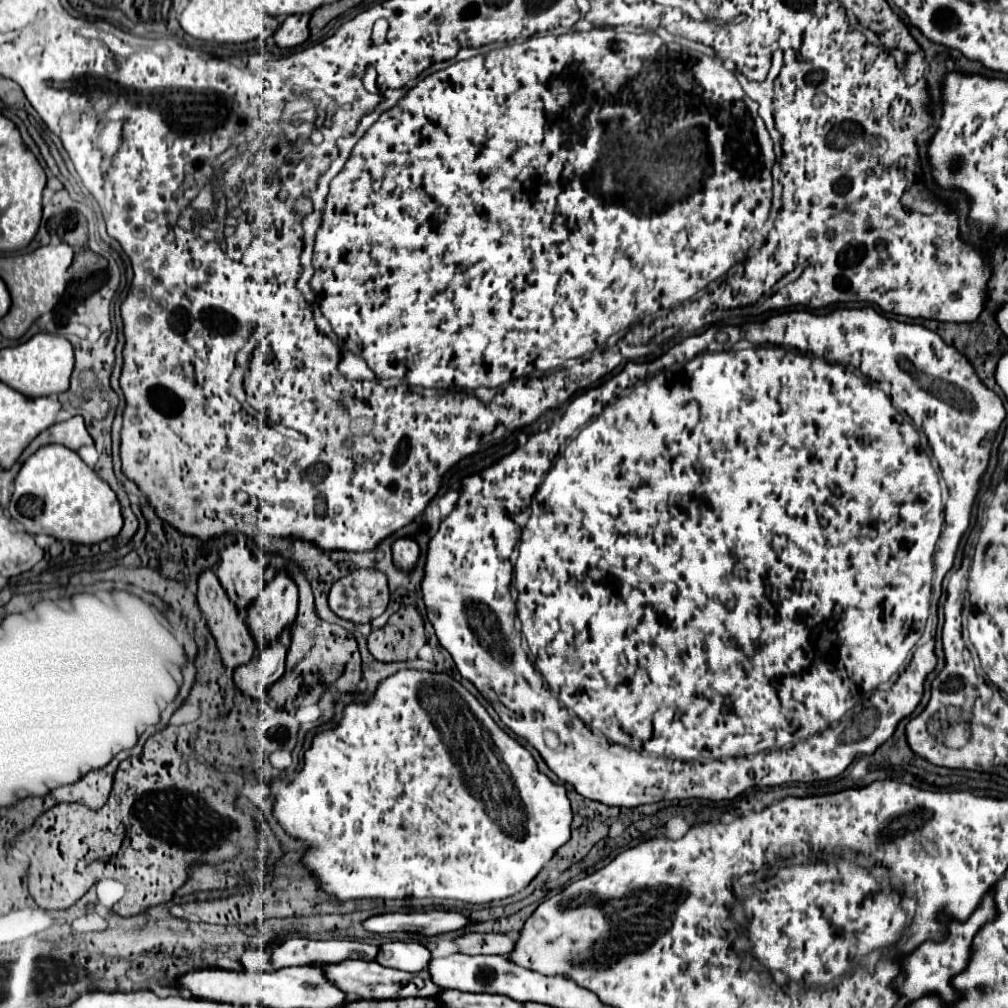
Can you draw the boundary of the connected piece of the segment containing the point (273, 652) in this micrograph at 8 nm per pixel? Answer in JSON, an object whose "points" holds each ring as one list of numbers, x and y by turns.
{"points":[[290,633,278,635,278,639,270,641,268,647,258,651,248,663,234,669,234,681,242,693,264,701,268,687,278,681,284,673,286,651,290,645]]}

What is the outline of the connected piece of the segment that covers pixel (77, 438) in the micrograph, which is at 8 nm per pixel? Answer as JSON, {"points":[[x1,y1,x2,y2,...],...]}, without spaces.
{"points":[[70,417,68,421,62,421,62,423,56,423,52,425,50,429,42,431,26,449,24,453,20,455,18,463,24,463,32,453,36,453,38,447,46,445,46,443,60,443,68,449,74,449,78,451,82,445,94,445,86,425,84,425,84,419,82,417]]}

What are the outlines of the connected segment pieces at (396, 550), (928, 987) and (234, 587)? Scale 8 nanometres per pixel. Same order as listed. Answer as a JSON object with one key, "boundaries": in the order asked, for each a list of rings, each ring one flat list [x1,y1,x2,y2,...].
{"boundaries":[[[400,537,392,543,392,555,398,569,414,569,414,563,420,555,420,547,412,537]],[[988,893,984,897,982,905,962,925,956,925,956,927,950,925,950,935,944,941,940,941,940,943,924,941,914,953,910,953,910,955,906,955,902,959,902,967,904,967,906,973,900,975,894,981,896,991,902,997,906,997,908,1001,922,997,922,993,926,993,926,991,934,991,946,1003,950,1003,952,997,954,997,954,989,950,989,950,983,948,981,950,981,950,977,954,973,960,973,966,967,966,959,970,959,970,939,982,927,982,921,990,921,990,917,994,917,994,901,990,901,990,893]],[[236,541,220,553,220,565,216,569,224,589,238,609,246,609,254,597,258,597,264,585,264,571,260,561,254,557,246,541]]]}

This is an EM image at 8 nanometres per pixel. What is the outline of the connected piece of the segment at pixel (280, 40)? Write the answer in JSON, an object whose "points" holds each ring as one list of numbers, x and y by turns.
{"points":[[290,15,274,33,278,47,296,47,308,39,310,15]]}

